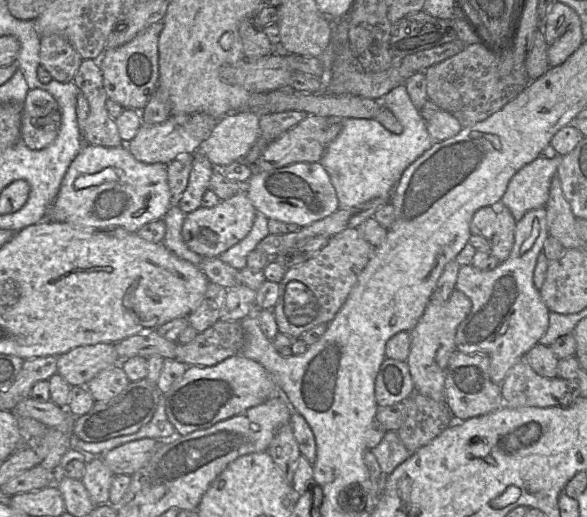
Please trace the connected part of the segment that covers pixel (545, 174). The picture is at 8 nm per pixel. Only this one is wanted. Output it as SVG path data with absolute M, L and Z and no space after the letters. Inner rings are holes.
M541 155L520 169L510 180L500 205L507 208L516 222L530 210L545 207L551 182L563 156L547 158Z

